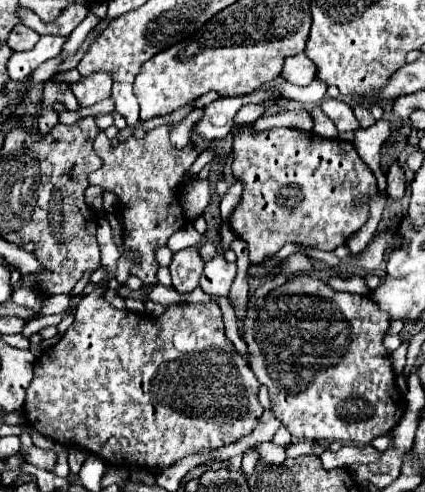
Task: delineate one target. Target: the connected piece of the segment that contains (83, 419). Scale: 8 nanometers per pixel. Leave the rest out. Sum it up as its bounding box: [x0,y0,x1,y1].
[24,219,264,471]

